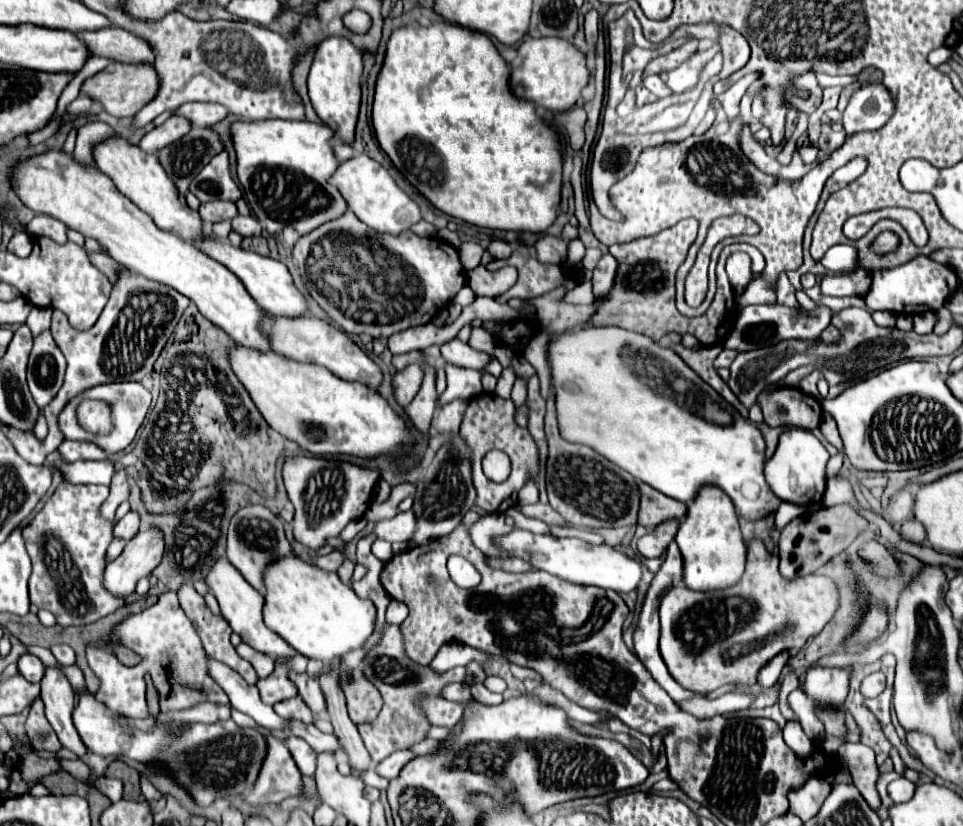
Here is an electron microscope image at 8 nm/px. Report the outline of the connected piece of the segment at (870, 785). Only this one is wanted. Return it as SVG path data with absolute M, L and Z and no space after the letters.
M844 742L838 748L838 754L848 764L848 770L854 776L854 786L858 788L858 792L864 796L864 800L870 804L870 808L876 810L880 806L880 798L878 798L874 784L876 784L880 772L874 762L872 748L864 746L864 744Z

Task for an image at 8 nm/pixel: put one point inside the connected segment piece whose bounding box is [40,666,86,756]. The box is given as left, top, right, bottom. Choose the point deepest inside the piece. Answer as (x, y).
(58, 695)

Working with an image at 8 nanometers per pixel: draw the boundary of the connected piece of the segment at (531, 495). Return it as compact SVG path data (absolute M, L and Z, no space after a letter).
M526 480L524 488L518 494L518 502L520 504L534 504L538 502L538 488L536 488L536 480Z

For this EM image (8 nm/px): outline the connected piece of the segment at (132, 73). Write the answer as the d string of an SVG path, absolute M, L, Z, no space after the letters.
M114 62L106 70L98 72L96 76L88 78L82 86L82 94L92 96L98 100L104 110L112 116L124 118L124 116L134 116L140 112L154 96L158 94L160 88L160 76L152 64L124 64L124 62Z

